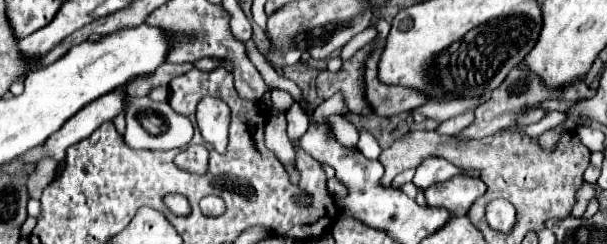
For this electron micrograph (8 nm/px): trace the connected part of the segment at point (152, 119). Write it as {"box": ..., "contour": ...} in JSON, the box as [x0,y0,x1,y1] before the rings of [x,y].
{"box":[125,97,193,149],"contour":[[[137,97],[125,111],[127,119],[127,131],[125,131],[125,143],[131,149],[179,149],[185,147],[193,137],[193,125],[187,117],[175,113],[167,103],[155,103],[149,97]]]}

